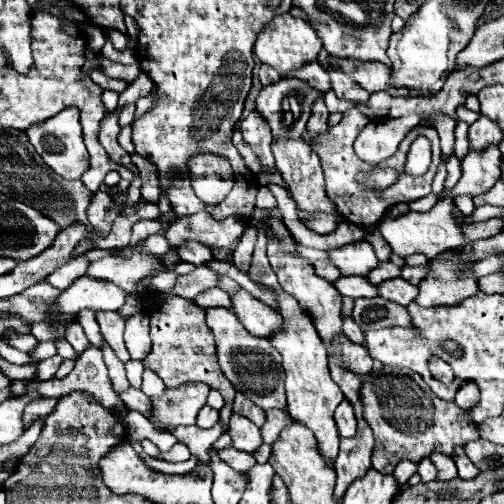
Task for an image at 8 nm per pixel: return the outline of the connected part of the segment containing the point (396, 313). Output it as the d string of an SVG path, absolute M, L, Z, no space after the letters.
M381 297L358 298L354 300L352 320L363 332L370 329L378 330L392 326L408 326L408 312L404 306L394 304L392 300Z

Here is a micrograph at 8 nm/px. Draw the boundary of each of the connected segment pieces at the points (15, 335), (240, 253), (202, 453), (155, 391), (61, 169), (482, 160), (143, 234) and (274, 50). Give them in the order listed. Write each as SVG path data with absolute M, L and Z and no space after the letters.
M6 332L6 334L2 334L2 338L10 344L10 346L14 346L14 348L18 348L18 350L22 350L22 352L30 352L34 346L36 346L36 338L32 336L32 334L20 334L20 332Z
M256 226L246 228L244 236L240 238L238 246L236 246L234 252L232 252L232 260L234 260L234 264L236 264L238 268L240 268L240 266L242 266L244 270L250 268L252 252L254 252L254 246L256 246L256 238L258 238L258 228L256 228Z
M218 420L218 424L214 424L214 428L210 428L210 430L202 430L198 426L186 426L186 428L170 428L168 432L172 436L176 436L180 442L184 442L192 454L196 454L198 464L206 464L208 462L206 450L220 438L222 428L226 428L226 424L222 420Z
M145 369L142 375L142 386L141 390L148 397L161 396L166 387L162 382L161 378L157 376L155 372L150 369Z
M64 108L62 112L58 112L56 116L34 124L26 130L28 140L32 142L32 146L36 148L36 152L42 156L42 160L62 178L70 178L76 180L80 178L86 170L88 170L88 150L84 146L84 138L82 138L82 126L80 126L80 112L78 108Z
M486 148L486 152L468 152L462 160L462 178L450 190L450 196L470 194L478 196L488 192L494 182L500 178L500 160L502 154L498 148Z
M146 218L146 220L138 220L134 226L132 226L132 244L138 244L140 240L152 236L152 234L158 234L162 232L164 228L164 222L160 218Z
M290 14L276 16L260 34L254 44L254 54L258 56L260 62L270 64L272 68L286 74L292 70L300 70L304 64L312 62L318 58L318 52L322 50L322 40L318 38L316 30L302 18L294 18Z

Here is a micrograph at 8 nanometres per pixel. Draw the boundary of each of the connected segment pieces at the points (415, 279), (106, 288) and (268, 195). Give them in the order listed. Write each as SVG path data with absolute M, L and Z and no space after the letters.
M406 266L402 268L402 278L410 280L410 284L418 284L426 276L426 266Z
M82 276L80 282L74 282L66 292L62 292L54 304L50 304L50 314L70 314L82 308L92 310L118 310L126 302L128 292L116 284L102 284L96 278Z
M259 187L256 196L256 207L260 209L271 209L277 206L277 201L271 192L266 191L266 187Z

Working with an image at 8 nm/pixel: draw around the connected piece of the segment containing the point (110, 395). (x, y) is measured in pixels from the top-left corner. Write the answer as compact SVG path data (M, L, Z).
M88 346L78 358L74 370L66 378L50 378L44 382L30 382L28 390L38 390L42 396L60 398L62 394L70 394L74 390L88 390L88 394L96 394L98 400L110 408L112 412L122 410L122 400L114 394L108 378L108 370L102 358L102 350Z

